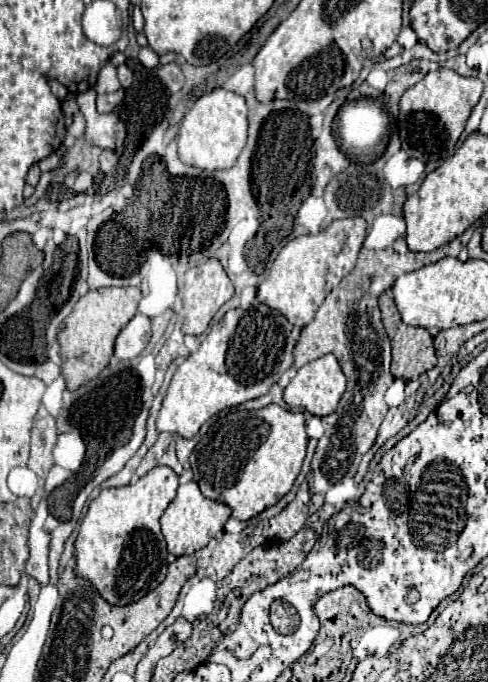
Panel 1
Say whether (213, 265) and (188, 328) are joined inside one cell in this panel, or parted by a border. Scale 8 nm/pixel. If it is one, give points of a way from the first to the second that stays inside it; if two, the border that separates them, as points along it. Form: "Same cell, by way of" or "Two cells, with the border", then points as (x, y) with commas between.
Same cell, by way of (207, 297)

